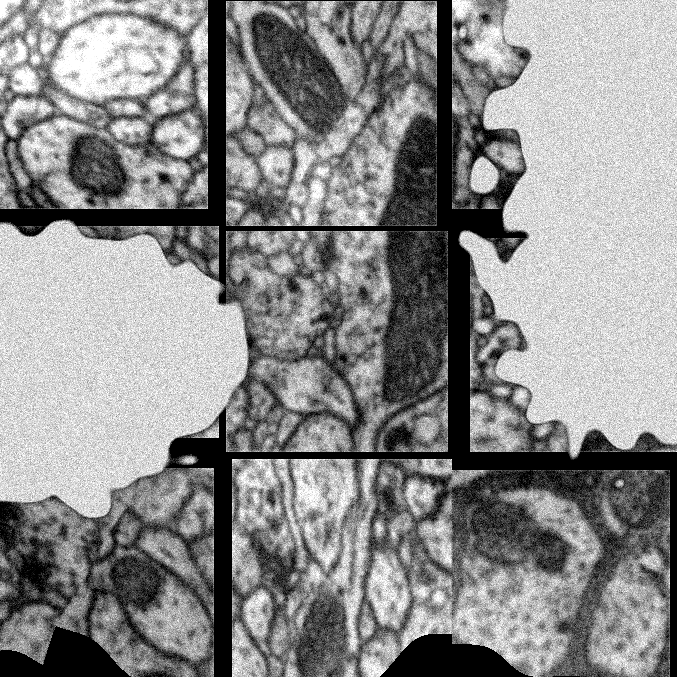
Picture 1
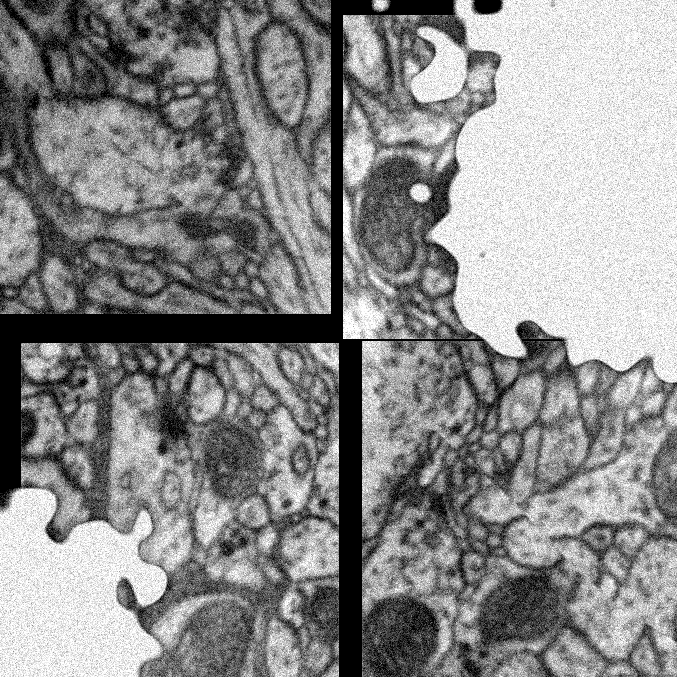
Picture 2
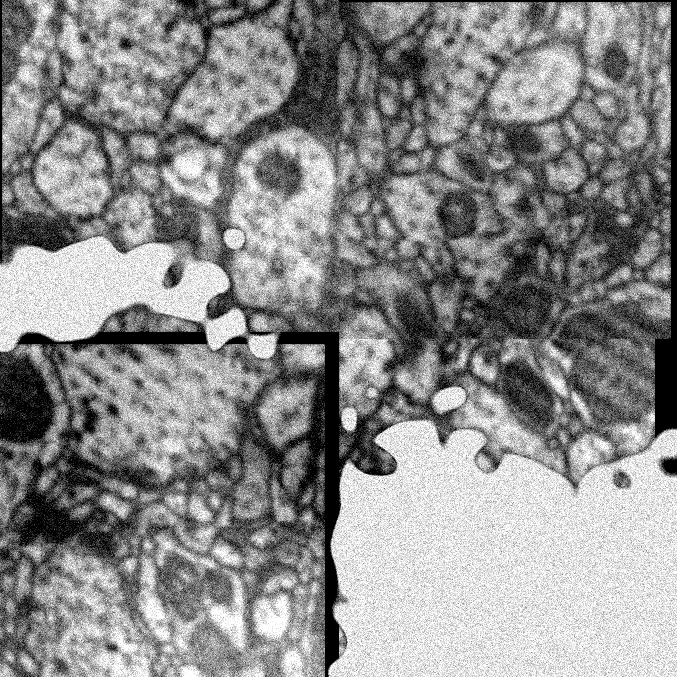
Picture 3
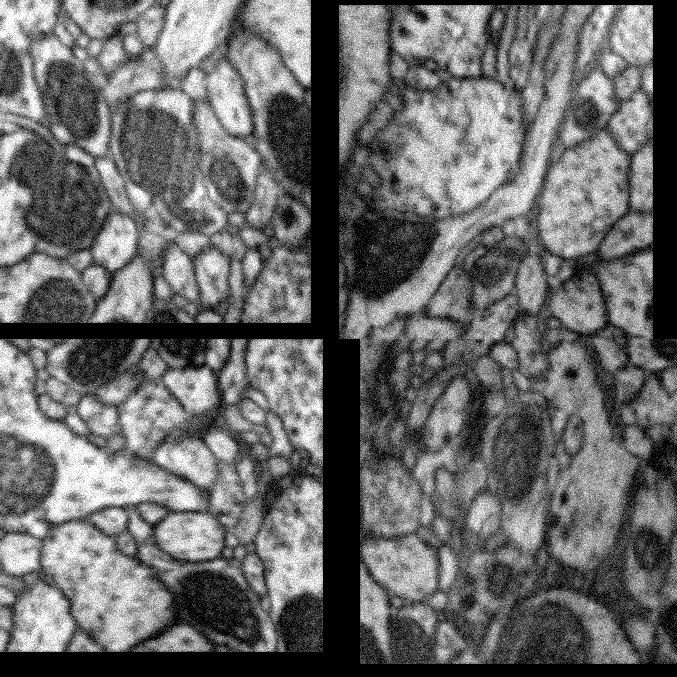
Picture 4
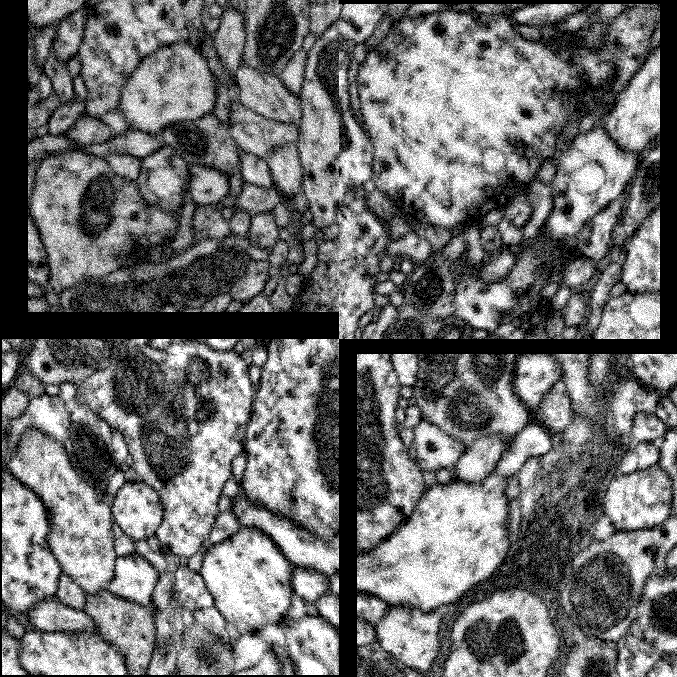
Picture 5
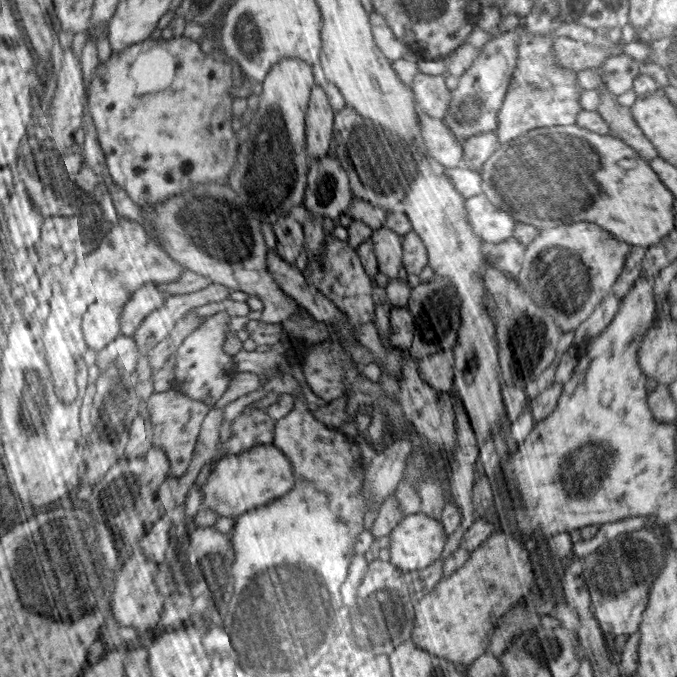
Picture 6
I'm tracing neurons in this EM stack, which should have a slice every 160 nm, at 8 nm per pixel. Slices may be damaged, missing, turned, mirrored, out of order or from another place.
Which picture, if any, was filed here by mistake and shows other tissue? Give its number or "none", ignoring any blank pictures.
none

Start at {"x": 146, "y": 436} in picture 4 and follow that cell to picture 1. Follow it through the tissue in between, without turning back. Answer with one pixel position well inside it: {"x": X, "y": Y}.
{"x": 206, "y": 236}

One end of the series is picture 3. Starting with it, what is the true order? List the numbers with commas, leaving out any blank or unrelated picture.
3, 5, 1, 2, 4, 6

